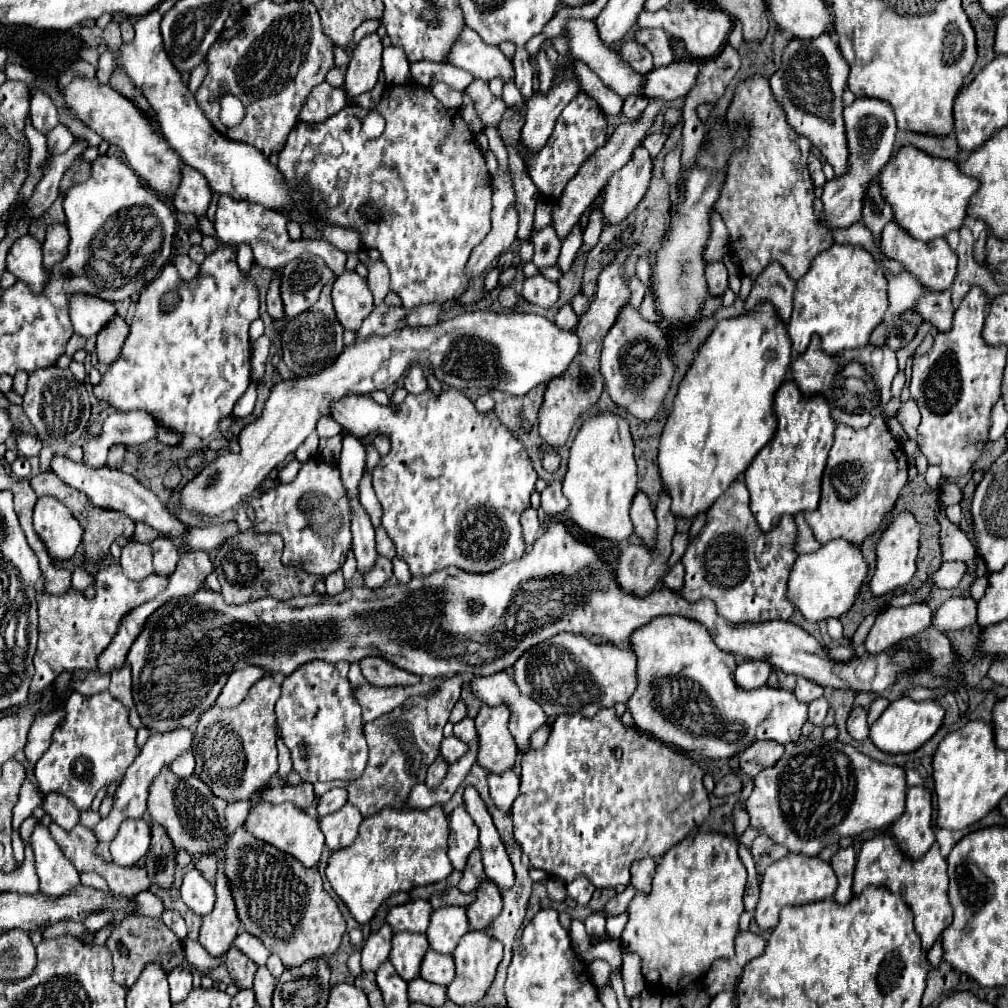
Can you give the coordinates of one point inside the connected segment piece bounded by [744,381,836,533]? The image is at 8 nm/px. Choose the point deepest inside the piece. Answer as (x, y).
(785, 477)

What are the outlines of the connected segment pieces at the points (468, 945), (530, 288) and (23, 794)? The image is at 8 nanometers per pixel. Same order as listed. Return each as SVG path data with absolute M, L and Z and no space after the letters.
M468 931L466 935L462 935L452 955L456 961L456 977L448 987L448 999L460 1007L478 1003L494 981L496 967L502 961L502 943L494 939L488 931Z
M534 275L530 279L524 281L524 287L522 287L522 297L532 303L532 305L538 305L538 307L552 307L556 301L558 301L558 283L556 281L550 281L542 275Z
M28 777L24 779L24 785L20 789L18 802L13 809L12 826L14 830L19 831L22 821L29 817L34 809L42 805L45 797L46 793L42 793Z

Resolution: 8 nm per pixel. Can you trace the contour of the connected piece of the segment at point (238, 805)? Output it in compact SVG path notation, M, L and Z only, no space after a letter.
M236 801L232 805L226 807L226 835L232 833L238 825L242 825L246 821L246 815L248 815L248 809L250 809L250 803L248 801Z

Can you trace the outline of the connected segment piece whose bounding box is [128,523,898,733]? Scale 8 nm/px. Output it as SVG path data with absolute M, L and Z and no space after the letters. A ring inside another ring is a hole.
M552 523L534 543L528 555L518 561L506 563L504 567L498 567L496 571L486 575L446 567L430 577L414 577L408 585L386 585L380 589L358 587L346 589L336 597L320 593L296 595L286 601L264 597L246 605L228 605L224 603L218 591L200 587L196 595L186 595L186 599L170 599L170 603L164 603L162 607L158 607L158 611L154 611L154 615L150 615L150 619L146 619L142 635L138 635L134 647L130 647L128 663L132 667L134 705L140 713L142 725L148 727L152 733L166 733L178 727L192 727L200 719L200 715L214 705L228 675L236 667L240 669L248 663L260 665L272 675L290 675L300 665L314 659L322 659L328 663L358 663L366 655L376 655L386 657L390 663L420 677L450 677L458 673L472 673L478 677L512 667L524 651L558 633L578 633L586 637L600 635L602 641L628 647L630 635L660 615L682 615L692 621L698 621L710 631L714 643L722 651L742 655L746 659L766 659L774 669L792 675L802 675L822 687L830 685L838 689L882 693L898 681L898 671L890 667L890 647L882 655L864 653L862 657L854 657L850 661L836 661L828 655L820 641L816 641L810 633L790 621L730 625L716 613L712 599L700 599L696 603L690 603L682 599L680 593L674 593L666 587L660 591L652 591L650 595L646 595L646 599L634 597L622 591L618 583L614 583L614 571L598 557L598 553L590 545L576 541L562 523ZM868 657L874 657L878 661L876 677L870 685L862 683L856 677L856 667Z

